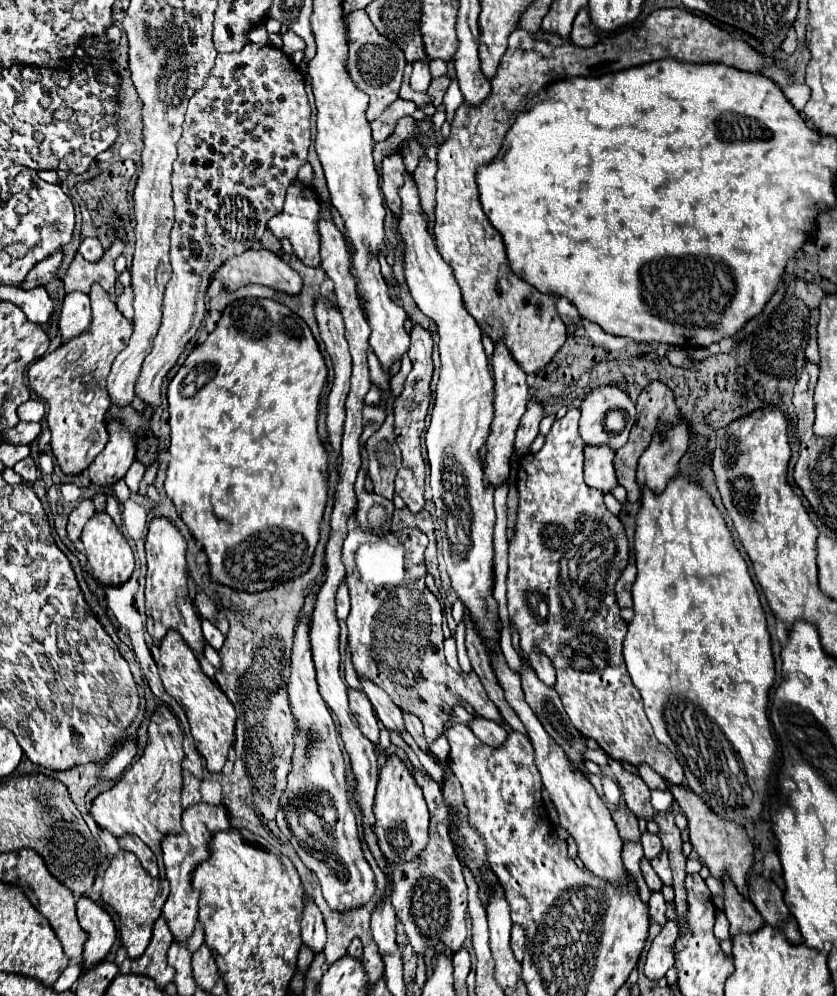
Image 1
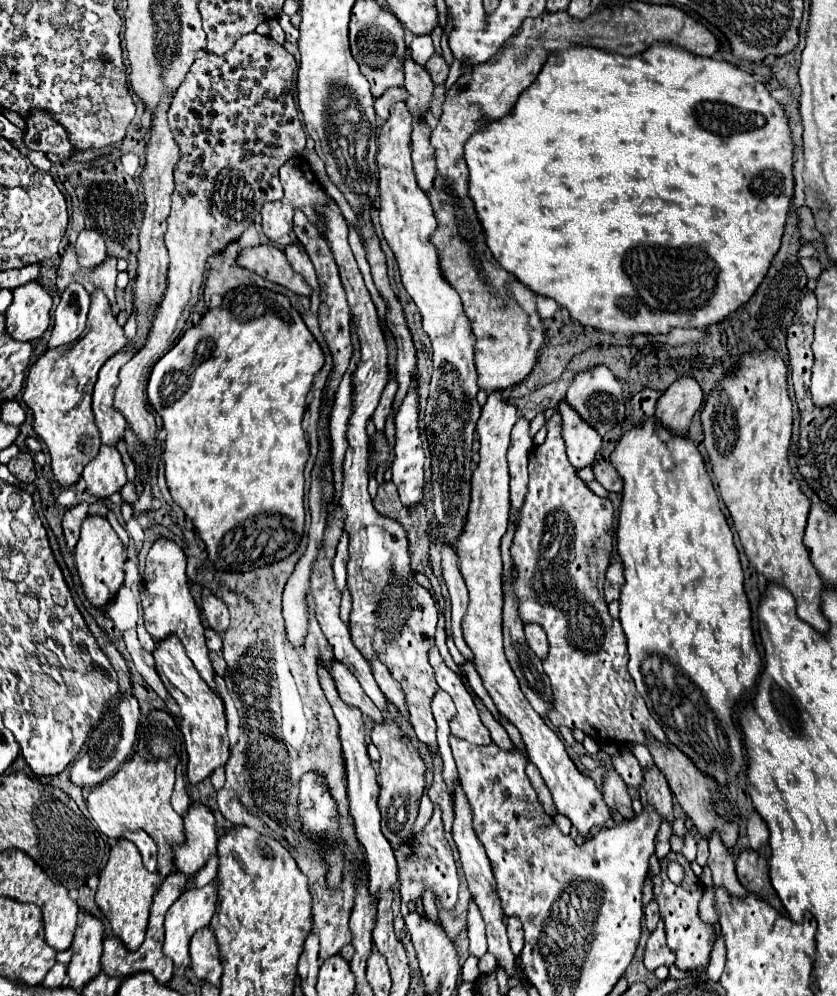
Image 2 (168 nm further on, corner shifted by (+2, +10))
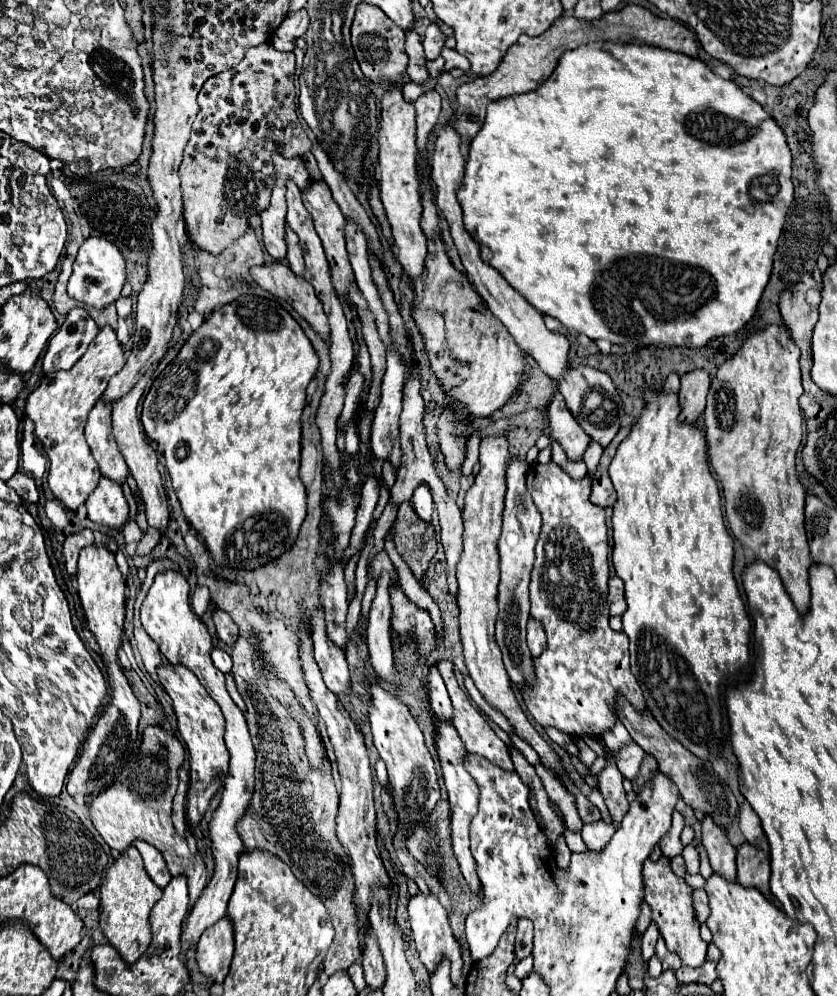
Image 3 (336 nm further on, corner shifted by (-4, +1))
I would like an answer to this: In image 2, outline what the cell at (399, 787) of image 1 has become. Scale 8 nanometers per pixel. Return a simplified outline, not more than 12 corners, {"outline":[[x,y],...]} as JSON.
{"outline":[[375,724],[381,830],[405,844],[425,788],[425,762],[397,724]]}

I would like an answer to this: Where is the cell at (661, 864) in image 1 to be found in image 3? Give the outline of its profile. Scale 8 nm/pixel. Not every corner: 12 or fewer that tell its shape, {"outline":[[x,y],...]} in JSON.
{"outline":[[673,813],[671,829],[659,841],[663,855],[673,859],[683,851],[679,841],[683,815]]}

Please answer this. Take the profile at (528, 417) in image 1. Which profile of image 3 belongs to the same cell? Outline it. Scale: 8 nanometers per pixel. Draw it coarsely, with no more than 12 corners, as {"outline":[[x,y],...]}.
{"outline":[[513,459],[499,551],[495,639],[509,679],[535,679],[525,641],[541,513]]}

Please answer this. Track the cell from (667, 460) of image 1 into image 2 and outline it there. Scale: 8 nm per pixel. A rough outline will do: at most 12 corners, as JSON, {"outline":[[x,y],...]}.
{"outline":[[691,376],[657,400],[655,420],[685,436],[703,392]]}

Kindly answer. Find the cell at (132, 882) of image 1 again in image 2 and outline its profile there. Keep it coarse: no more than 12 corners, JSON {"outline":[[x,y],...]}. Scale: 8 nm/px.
{"outline":[[119,838],[95,894],[115,936],[137,950],[163,884]]}

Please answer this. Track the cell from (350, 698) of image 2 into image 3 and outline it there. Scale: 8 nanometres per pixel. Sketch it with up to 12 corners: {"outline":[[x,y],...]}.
{"outline":[[321,607],[311,615],[313,655],[327,689],[349,693],[345,653],[327,637]]}

